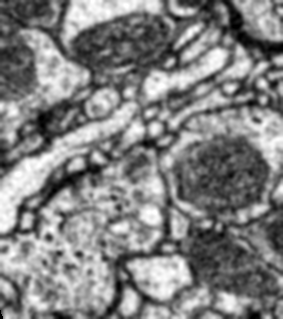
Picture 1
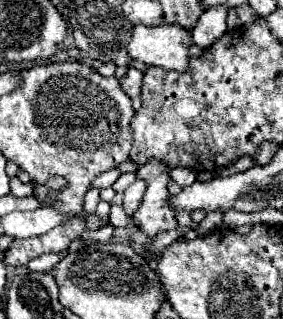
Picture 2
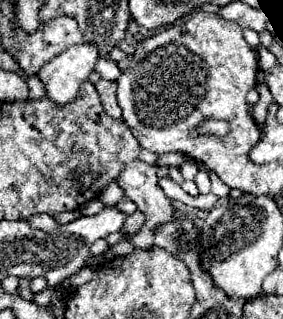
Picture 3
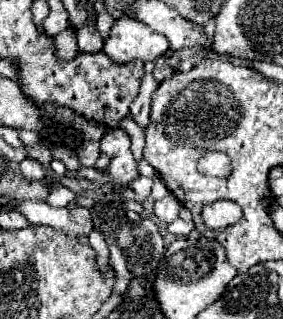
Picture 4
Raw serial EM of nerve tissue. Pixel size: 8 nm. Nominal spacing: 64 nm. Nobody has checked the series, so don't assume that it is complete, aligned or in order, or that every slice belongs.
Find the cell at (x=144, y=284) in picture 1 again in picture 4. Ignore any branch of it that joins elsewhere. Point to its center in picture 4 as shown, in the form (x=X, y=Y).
(x=130, y=40)

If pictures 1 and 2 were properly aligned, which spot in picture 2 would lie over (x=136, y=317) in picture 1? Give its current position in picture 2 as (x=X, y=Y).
(x=207, y=16)

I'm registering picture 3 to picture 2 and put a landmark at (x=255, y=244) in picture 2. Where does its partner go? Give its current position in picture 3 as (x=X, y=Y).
(x=92, y=292)

